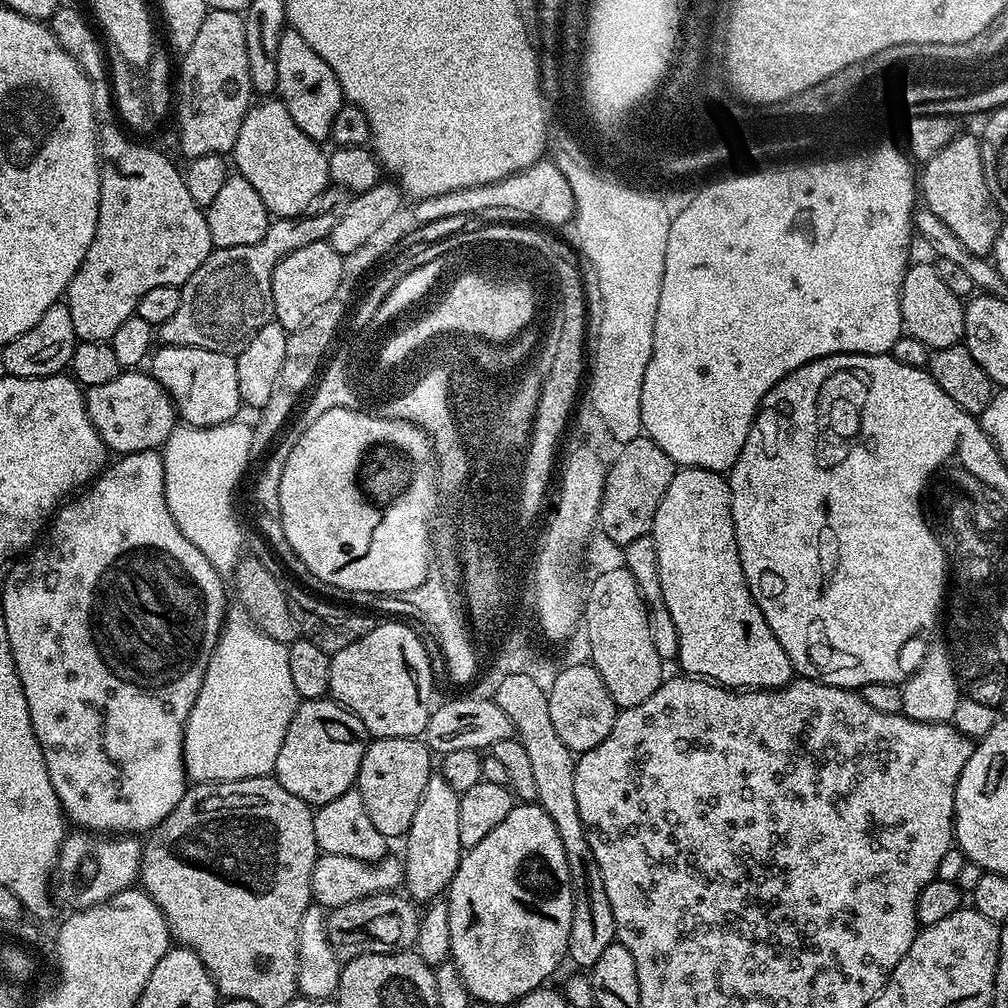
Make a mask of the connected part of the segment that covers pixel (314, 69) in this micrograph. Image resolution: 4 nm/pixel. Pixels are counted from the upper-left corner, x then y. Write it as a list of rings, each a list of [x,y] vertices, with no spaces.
[[[290,26],[278,38],[278,52],[276,54],[278,68],[278,82],[276,92],[278,98],[290,110],[290,118],[298,122],[298,130],[312,140],[324,142],[331,137],[332,123],[346,103],[342,86],[338,86],[338,78],[334,78],[334,70],[306,46],[306,38],[298,34]]]

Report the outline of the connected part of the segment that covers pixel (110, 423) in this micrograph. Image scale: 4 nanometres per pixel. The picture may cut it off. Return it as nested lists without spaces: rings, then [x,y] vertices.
[[[124,370],[110,382],[84,392],[84,405],[105,448],[112,454],[151,452],[163,449],[168,435],[177,427],[176,406],[168,391],[144,370]]]

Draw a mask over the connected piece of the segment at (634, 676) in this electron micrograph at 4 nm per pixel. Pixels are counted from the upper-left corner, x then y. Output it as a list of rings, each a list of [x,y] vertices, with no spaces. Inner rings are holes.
[[[623,566],[608,568],[593,584],[591,581],[587,585],[582,624],[583,627],[588,627],[588,648],[592,651],[590,663],[598,670],[602,682],[606,682],[606,690],[610,690],[610,698],[614,698],[617,709],[638,706],[638,702],[646,702],[646,698],[650,698],[650,694],[654,694],[654,690],[658,690],[658,686],[664,683],[665,665],[661,661],[658,649],[654,647],[648,609],[634,582],[634,574],[630,574],[628,568]]]

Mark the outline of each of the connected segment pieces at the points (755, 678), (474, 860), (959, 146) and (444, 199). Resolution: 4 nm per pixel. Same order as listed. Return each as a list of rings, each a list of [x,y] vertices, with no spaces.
[[[705,468],[673,471],[670,486],[666,486],[662,502],[658,502],[650,535],[656,547],[660,593],[678,630],[676,660],[680,664],[679,671],[733,690],[771,690],[791,684],[794,669],[790,658],[786,650],[782,650],[778,638],[774,638],[744,577],[732,521],[732,492],[727,479]]]
[[[520,802],[478,842],[478,846],[467,849],[460,857],[460,865],[454,874],[454,878],[448,884],[446,899],[448,901],[448,913],[450,914],[450,946],[452,947],[451,963],[456,965],[458,974],[462,974],[462,982],[466,982],[466,990],[471,994],[473,1001],[484,1004],[508,1004],[515,1005],[530,990],[545,987],[548,980],[560,968],[560,963],[565,963],[568,954],[568,939],[570,938],[570,922],[574,914],[574,898],[576,893],[572,890],[572,875],[570,874],[570,862],[566,862],[566,850],[562,850],[562,838],[558,838],[558,826],[550,819],[550,814],[536,802]]]
[[[957,134],[950,146],[942,146],[942,150],[933,154],[923,168],[918,176],[923,207],[938,214],[938,218],[950,226],[954,238],[958,238],[966,250],[975,256],[987,257],[995,249],[1000,228],[1006,220],[990,194],[990,186],[986,186],[979,139],[975,135]]]
[[[541,158],[526,170],[516,172],[513,176],[507,176],[498,182],[454,190],[446,194],[438,194],[434,198],[415,201],[412,212],[418,224],[422,225],[456,215],[480,214],[484,210],[497,209],[498,206],[510,206],[511,209],[520,211],[524,218],[533,216],[544,224],[564,224],[567,220],[569,223],[576,215],[576,203],[570,184],[566,182],[559,163],[551,164],[548,158]]]

